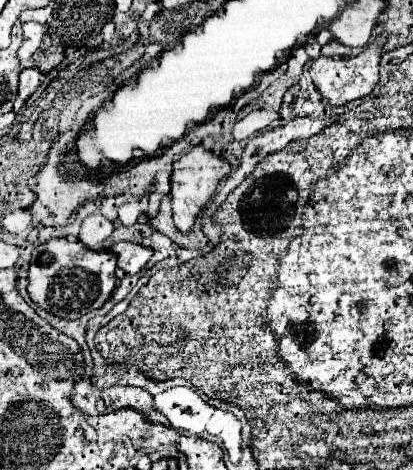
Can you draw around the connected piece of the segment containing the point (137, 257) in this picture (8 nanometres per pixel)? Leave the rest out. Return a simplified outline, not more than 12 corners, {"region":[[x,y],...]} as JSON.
{"region":[[117,242],[117,266],[125,274],[137,274],[153,256],[151,248],[135,242]]}

